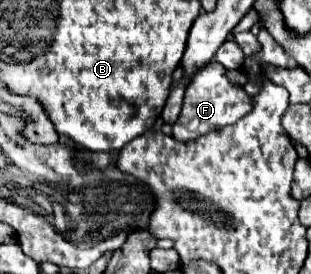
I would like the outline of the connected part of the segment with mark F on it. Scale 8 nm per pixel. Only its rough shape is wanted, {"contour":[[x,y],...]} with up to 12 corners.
{"contour":[[211,61],[187,87],[175,141],[251,111],[251,95]]}

